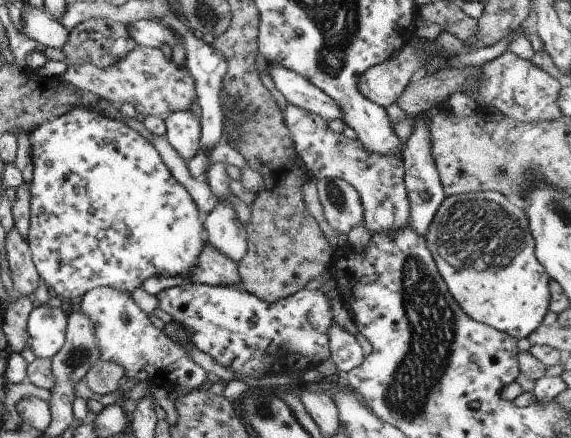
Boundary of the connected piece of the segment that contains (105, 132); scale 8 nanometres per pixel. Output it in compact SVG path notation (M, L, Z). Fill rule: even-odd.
M75 108L61 117L42 123L30 134L27 134L27 137L30 143L33 169L31 182L28 185L30 216L25 240L38 276L55 291L61 300L81 297L86 291L101 286L132 292L141 285L142 281L153 276L186 278L190 274L192 267L196 264L197 256L202 250L202 243L205 242L203 218L189 193L173 179L152 143L148 143L137 131L123 122L109 119L87 108Z

